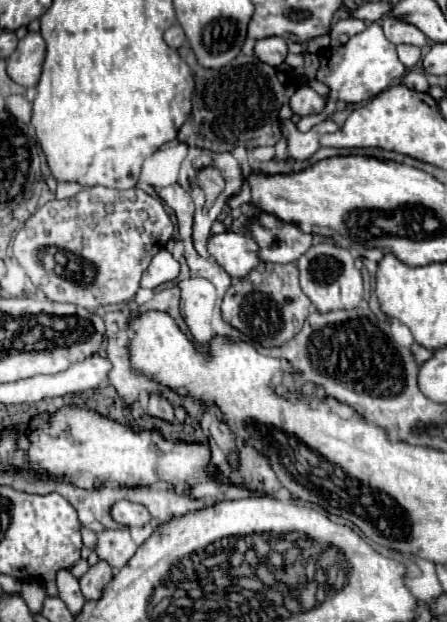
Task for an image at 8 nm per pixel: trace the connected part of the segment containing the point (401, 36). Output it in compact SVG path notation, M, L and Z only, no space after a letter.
M383 17L381 27L385 31L385 37L395 45L399 45L399 43L407 43L407 45L415 45L415 47L427 45L427 37L415 25L403 23L395 17Z

